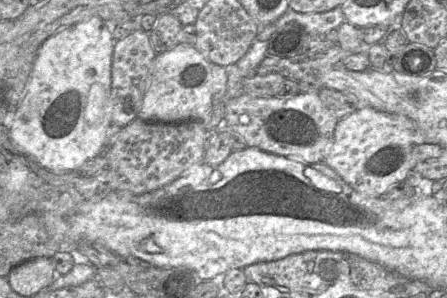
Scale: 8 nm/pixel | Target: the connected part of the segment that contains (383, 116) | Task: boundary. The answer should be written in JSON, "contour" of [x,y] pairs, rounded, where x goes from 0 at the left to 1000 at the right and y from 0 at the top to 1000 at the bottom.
{"contour":[[[812,356],[792,379],[756,403],[743,480],[723,544],[808,654],[839,664],[857,661],[879,617],[904,607],[919,570],[919,503],[926,490],[926,456],[933,433],[937,430],[926,406],[906,389]]]}

